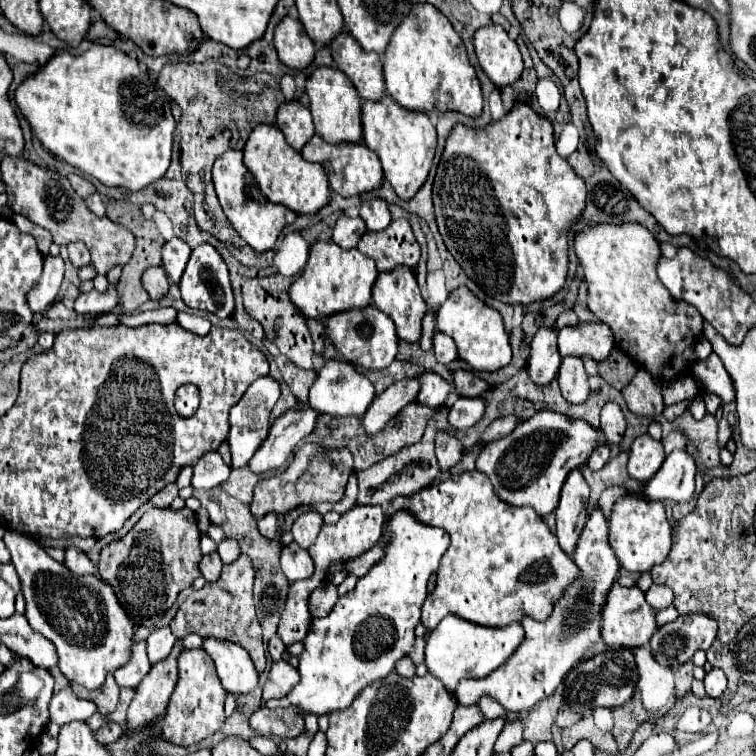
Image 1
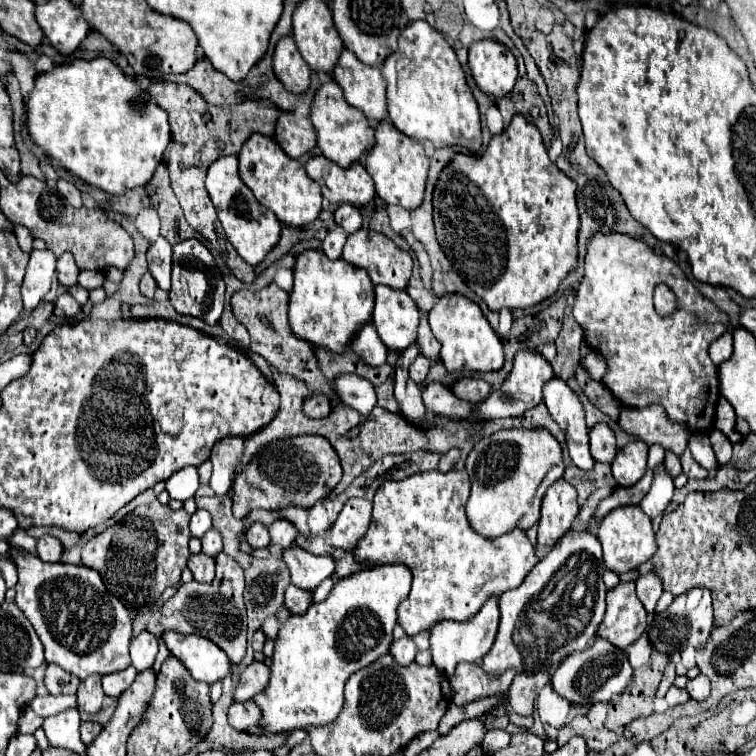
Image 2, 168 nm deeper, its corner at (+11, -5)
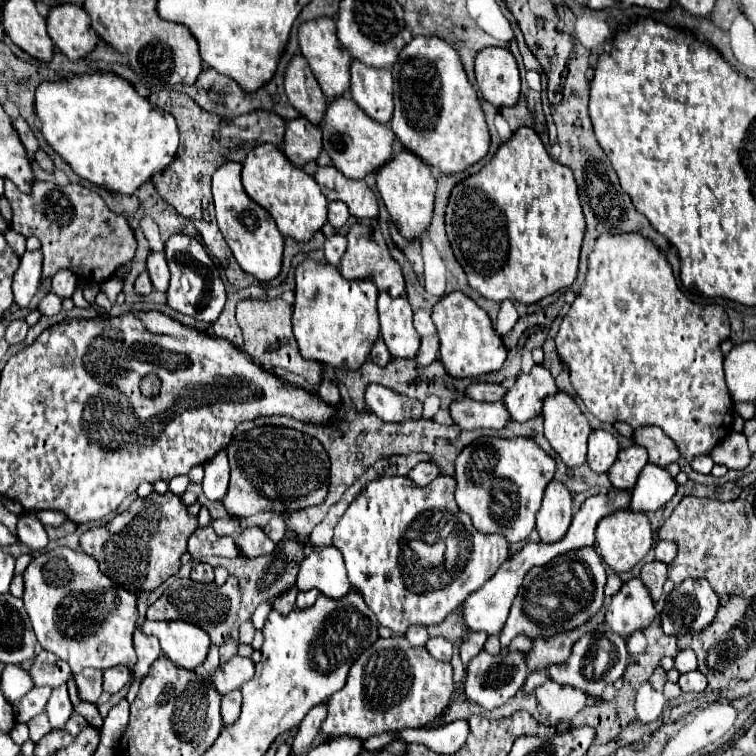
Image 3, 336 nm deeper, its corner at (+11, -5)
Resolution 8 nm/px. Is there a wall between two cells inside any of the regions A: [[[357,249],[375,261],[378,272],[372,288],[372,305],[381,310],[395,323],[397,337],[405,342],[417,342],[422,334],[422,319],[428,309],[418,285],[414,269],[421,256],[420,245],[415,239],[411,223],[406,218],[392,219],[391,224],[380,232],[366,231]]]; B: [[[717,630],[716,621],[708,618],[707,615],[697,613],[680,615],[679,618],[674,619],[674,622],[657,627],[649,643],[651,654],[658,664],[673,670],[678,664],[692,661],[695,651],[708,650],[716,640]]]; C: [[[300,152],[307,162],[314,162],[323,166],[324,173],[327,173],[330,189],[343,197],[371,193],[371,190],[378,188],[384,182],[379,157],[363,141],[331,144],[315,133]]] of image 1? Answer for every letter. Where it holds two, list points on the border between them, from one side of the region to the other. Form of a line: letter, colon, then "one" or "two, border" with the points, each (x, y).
A: two, border (413, 269), (397, 264), (388, 271), (380, 272)
B: one
C: one

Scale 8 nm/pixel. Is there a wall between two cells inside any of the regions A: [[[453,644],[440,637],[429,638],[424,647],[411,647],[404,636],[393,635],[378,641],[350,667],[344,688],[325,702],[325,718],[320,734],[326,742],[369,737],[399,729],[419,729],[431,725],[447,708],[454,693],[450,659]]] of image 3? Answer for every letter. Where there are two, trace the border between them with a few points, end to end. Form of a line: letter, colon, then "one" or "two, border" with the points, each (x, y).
A: two, border (426, 646), (426, 650), (432, 656), (449, 662)

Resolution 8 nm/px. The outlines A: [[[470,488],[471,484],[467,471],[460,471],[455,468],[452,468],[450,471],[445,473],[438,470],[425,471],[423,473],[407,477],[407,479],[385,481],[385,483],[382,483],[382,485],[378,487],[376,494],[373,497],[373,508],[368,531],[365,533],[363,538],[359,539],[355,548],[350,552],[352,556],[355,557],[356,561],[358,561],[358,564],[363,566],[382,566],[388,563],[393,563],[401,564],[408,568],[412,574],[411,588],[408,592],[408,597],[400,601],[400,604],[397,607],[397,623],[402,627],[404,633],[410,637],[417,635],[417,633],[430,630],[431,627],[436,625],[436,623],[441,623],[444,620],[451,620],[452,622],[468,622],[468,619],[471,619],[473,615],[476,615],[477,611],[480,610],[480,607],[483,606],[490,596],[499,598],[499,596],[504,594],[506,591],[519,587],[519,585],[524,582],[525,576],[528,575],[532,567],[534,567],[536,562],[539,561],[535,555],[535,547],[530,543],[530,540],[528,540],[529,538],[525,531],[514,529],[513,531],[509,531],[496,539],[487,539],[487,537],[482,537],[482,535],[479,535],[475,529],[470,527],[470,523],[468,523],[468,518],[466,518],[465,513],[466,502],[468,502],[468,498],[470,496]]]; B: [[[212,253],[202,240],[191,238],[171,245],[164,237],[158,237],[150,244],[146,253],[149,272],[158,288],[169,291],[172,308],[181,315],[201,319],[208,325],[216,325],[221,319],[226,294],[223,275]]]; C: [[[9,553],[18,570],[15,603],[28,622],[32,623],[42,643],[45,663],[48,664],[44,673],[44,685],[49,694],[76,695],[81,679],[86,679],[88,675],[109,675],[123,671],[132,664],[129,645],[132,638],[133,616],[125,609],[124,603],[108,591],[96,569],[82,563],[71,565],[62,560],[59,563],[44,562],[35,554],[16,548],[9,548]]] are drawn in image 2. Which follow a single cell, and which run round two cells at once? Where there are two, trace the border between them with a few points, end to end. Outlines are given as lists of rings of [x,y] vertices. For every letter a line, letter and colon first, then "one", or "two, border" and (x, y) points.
A: one
B: two, border (173, 245), (171, 268), (169, 290)
C: two, border (47, 663), (54, 662), (80, 679)

